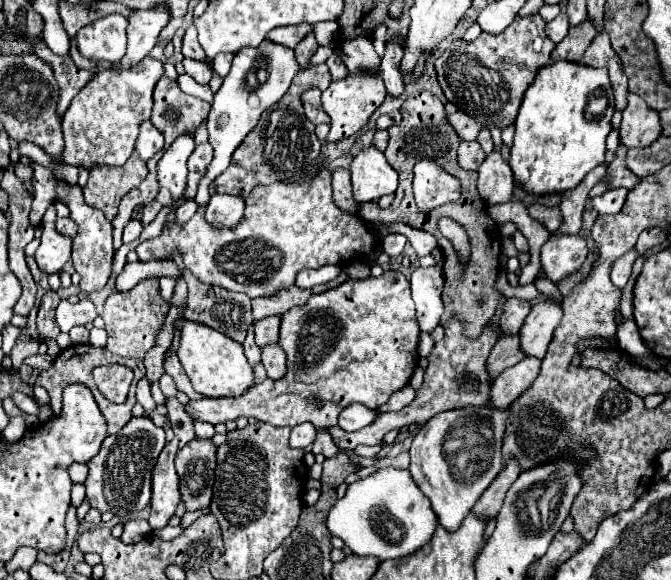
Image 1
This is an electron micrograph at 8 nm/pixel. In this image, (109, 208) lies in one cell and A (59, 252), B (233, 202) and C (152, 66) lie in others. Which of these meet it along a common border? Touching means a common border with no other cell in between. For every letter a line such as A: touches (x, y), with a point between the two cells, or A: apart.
A: apart
B: apart
C: touches (113, 166)

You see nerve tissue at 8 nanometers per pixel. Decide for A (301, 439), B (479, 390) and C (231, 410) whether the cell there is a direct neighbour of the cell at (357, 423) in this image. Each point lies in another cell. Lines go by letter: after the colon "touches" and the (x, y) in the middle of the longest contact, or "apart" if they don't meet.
A: apart
B: touches (357, 429)
C: touches (353, 403)

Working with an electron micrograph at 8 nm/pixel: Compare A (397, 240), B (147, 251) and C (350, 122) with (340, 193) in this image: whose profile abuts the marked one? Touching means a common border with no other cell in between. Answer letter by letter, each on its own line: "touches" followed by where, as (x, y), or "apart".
A: apart
B: touches (334, 200)
C: apart

